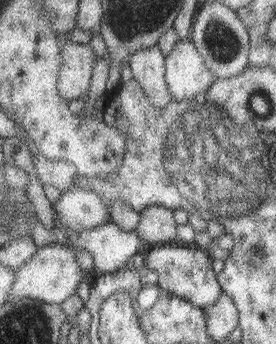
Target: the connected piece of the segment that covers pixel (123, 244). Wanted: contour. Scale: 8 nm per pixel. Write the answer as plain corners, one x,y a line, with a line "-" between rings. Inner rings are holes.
53,211
55,227
67,234
74,247
88,251
94,260
92,271
115,273
128,264
128,260
136,254
148,249
147,242
140,238
136,231
126,232
116,223
108,223
93,229
72,231
68,229
58,213

